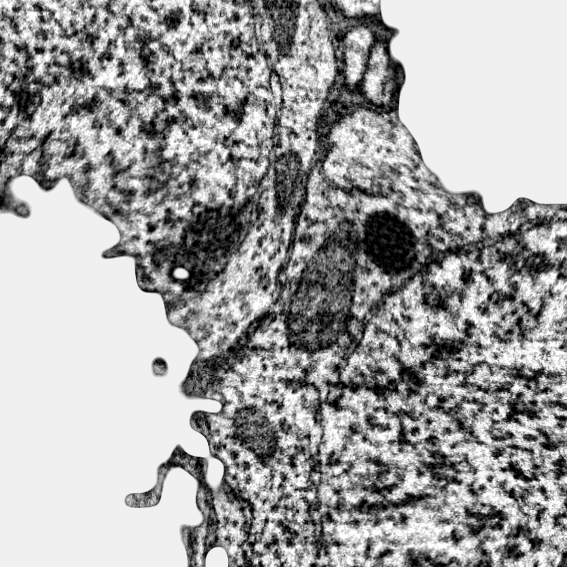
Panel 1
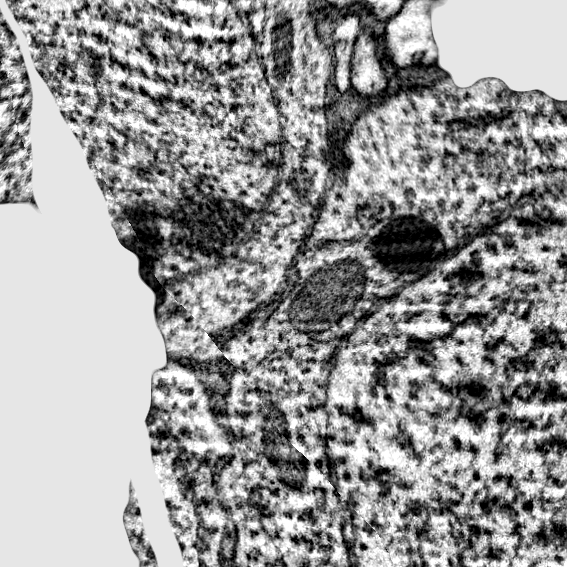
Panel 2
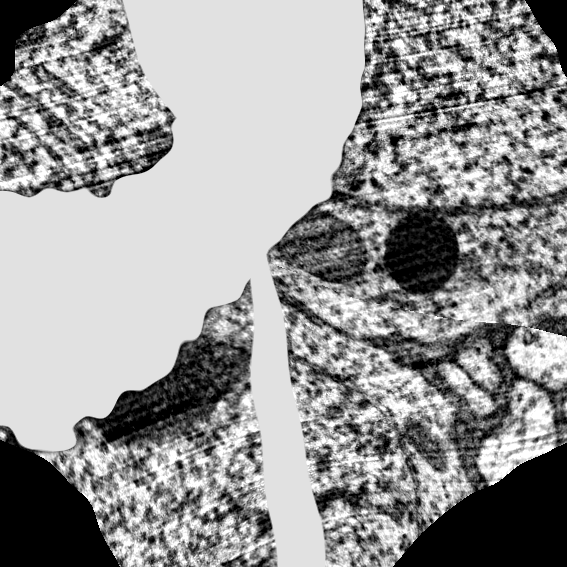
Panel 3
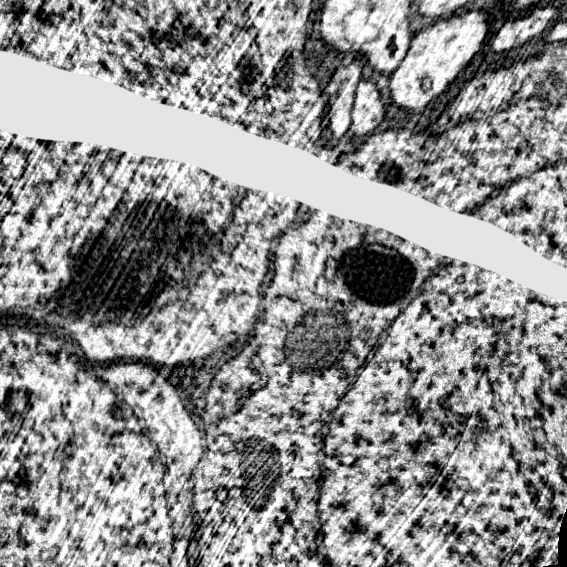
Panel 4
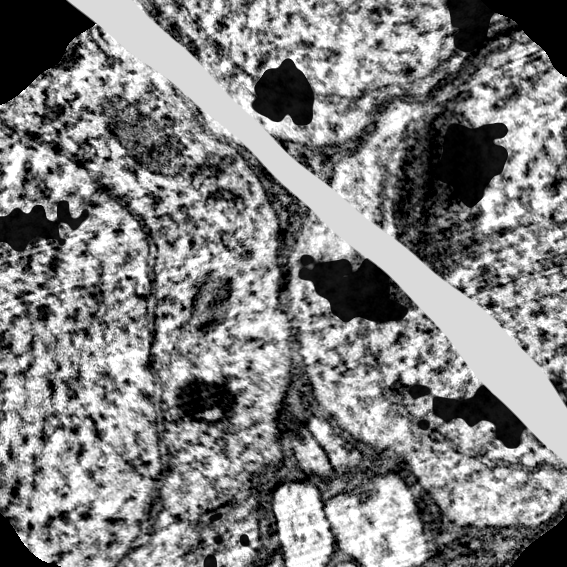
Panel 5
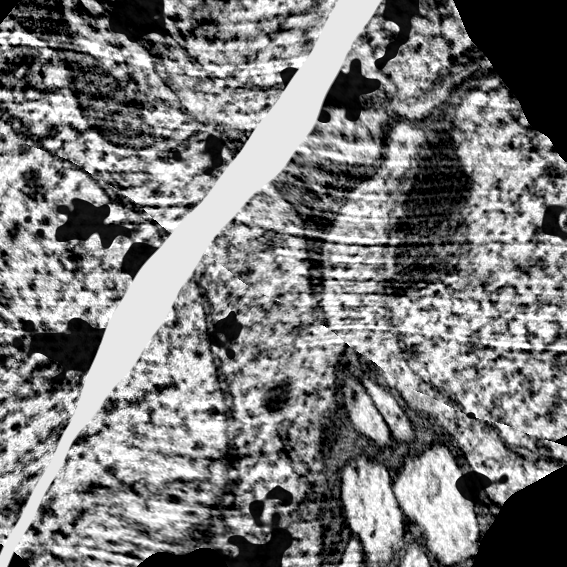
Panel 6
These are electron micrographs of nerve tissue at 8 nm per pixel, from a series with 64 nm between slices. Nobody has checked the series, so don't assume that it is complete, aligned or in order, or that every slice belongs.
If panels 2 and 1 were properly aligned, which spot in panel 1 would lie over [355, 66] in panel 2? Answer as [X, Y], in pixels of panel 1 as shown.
[360, 85]

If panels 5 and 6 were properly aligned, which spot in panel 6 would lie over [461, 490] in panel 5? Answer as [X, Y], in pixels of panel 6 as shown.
[507, 489]

